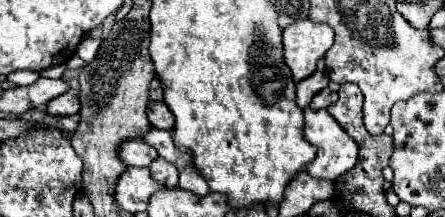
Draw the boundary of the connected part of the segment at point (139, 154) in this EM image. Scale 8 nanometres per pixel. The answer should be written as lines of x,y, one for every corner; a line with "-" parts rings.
124,140
118,146
118,158
126,166
148,166
156,156
156,150
140,140

